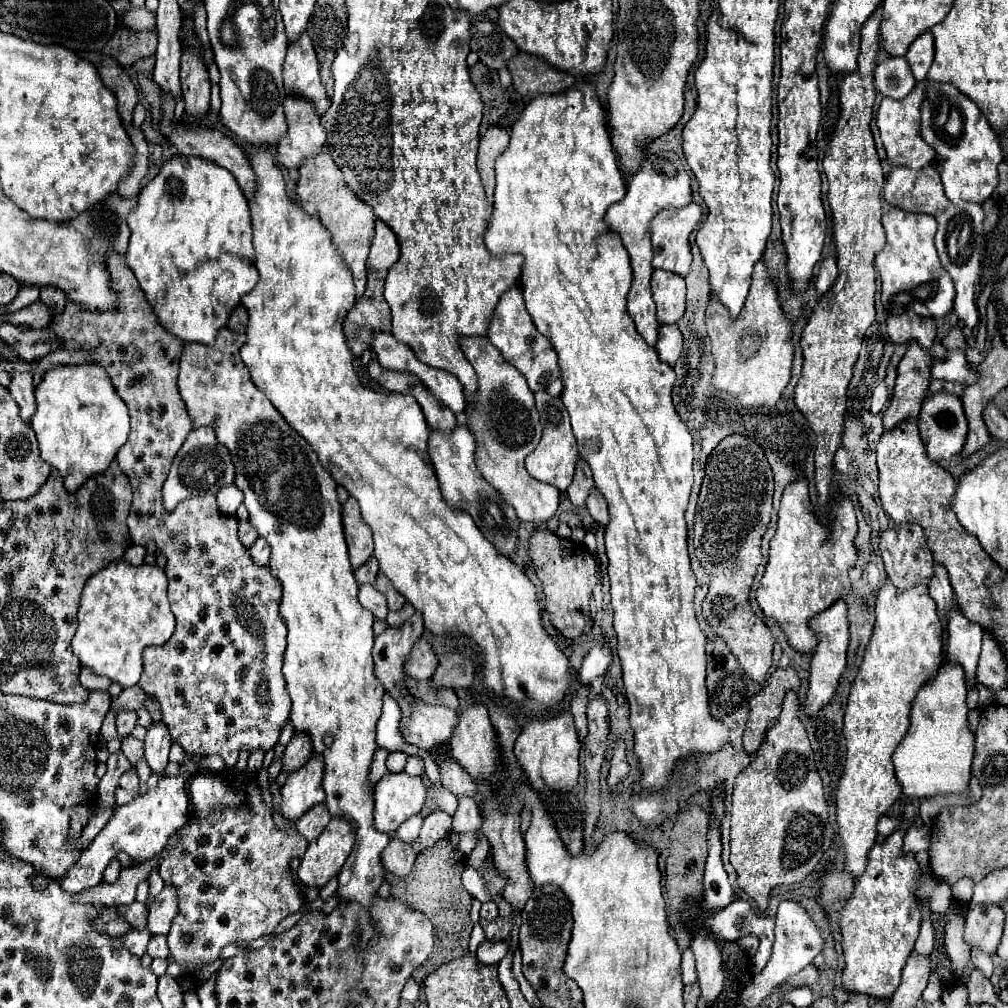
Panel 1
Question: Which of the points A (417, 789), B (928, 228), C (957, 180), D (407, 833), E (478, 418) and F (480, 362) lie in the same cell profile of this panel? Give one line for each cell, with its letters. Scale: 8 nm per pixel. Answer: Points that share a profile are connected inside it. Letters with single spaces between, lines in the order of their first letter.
A
B
C
D
E F

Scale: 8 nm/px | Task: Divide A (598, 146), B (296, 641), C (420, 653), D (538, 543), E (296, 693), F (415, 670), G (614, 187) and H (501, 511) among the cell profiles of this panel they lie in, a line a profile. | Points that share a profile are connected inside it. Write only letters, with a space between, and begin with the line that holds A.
A G
B E
C F
D
H

